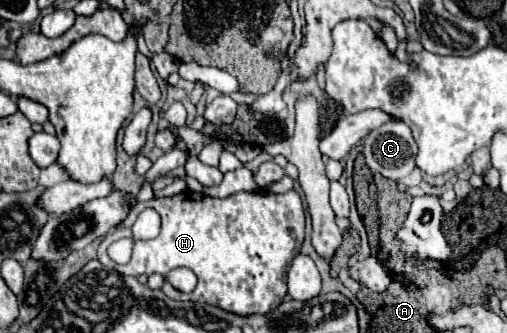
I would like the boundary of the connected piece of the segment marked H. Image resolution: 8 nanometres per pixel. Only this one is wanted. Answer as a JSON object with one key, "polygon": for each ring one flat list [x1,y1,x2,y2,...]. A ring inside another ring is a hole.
{"polygon":[[288,191,284,195,268,195,268,193,234,193,226,199,214,199,202,193,180,193,174,197,154,197,150,201,138,203,126,217,126,221,112,229,98,247,98,261,110,269,116,269,120,275,166,275,174,267,188,267,196,273,198,285,192,293,180,293,170,283,164,283,162,291,176,301,196,301,196,303,208,303,216,305,220,309,226,309,236,315,254,315,254,313,270,313,276,309,276,305,282,303,286,295,286,275,288,265,292,259,300,253,300,245,304,241,304,207,300,201,300,195,296,191],[146,207,152,207,162,217,162,229,156,239,148,241,136,241,132,247,132,259,126,265,116,265,108,257,108,247,112,241,118,241,120,237,128,237,130,227,136,221,136,215,144,211]]}

